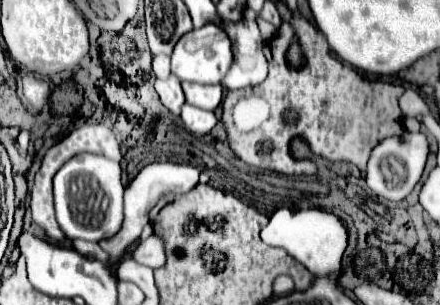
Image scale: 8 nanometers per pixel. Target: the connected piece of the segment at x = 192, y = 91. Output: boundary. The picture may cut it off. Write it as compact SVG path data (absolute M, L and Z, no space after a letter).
M182 82L184 90L184 104L192 104L204 110L216 110L216 106L222 102L222 86L204 86L204 84L192 84Z

